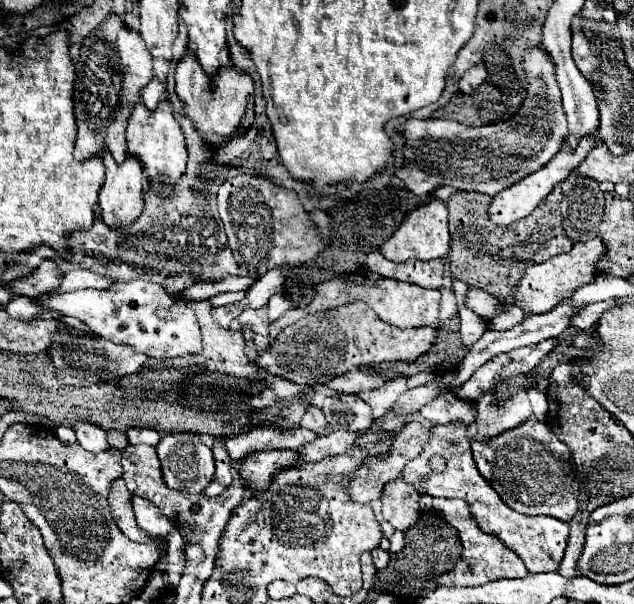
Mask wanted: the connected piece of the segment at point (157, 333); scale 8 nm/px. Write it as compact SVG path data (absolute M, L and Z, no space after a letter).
M147 280L113 282L105 290L75 290L75 292L45 292L35 296L43 310L57 310L63 316L73 316L87 324L93 334L133 348L137 354L147 354L159 362L169 358L201 354L203 338L191 306L173 298L161 284Z

